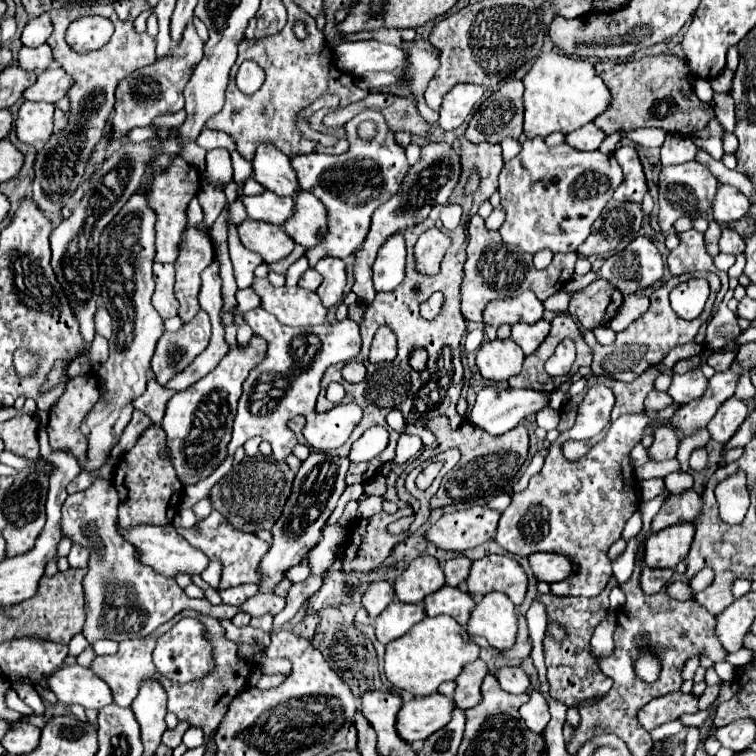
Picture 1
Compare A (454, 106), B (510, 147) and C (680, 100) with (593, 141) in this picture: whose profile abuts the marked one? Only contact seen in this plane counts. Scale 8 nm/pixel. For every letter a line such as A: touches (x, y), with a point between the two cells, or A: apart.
A: apart
B: apart
C: touches (598, 127)

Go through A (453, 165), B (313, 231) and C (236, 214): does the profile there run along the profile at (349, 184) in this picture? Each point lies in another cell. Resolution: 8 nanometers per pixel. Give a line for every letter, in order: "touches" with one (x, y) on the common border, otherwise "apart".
A: touches (377, 207)
B: touches (326, 215)
C: apart

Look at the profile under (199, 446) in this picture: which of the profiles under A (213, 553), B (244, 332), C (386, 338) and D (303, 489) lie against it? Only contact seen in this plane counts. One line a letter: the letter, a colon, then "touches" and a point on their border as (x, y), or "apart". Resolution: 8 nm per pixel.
A: apart
B: touches (247, 344)
C: apart
D: apart

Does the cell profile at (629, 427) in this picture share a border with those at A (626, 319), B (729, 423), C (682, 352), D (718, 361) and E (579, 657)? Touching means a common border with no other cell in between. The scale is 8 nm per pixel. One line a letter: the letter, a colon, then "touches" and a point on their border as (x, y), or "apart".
A: apart
B: apart
C: apart
D: apart
E: touches (581, 596)

